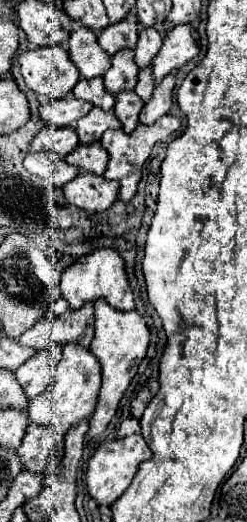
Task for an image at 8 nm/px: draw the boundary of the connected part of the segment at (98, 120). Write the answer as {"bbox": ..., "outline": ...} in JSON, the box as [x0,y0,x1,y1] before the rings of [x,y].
{"bbox":[77,107,121,145],"outline":[[[93,107],[87,117],[77,121],[77,135],[81,145],[97,143],[107,129],[121,129],[121,125],[115,113],[103,113],[103,109]]]}

